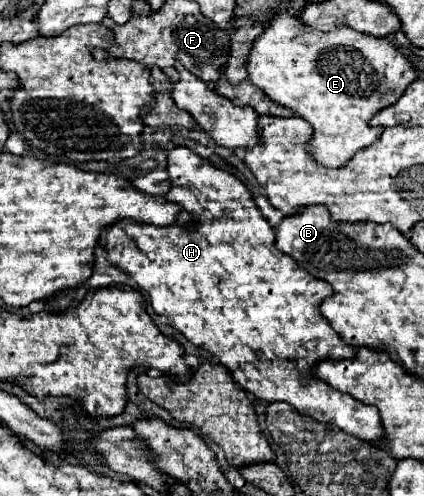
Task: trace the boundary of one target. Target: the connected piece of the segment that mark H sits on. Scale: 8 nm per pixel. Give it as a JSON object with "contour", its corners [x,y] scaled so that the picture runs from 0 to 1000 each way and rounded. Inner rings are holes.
{"contour":[[[415,294],[396,306],[392,347],[401,355],[401,383],[387,391],[387,399],[429,415],[453,435],[453,452],[288,452],[283,460],[297,476],[316,484],[316,492],[250,496],[250,512],[274,532],[274,540],[302,552],[330,581],[354,593],[368,633],[392,637],[396,653],[429,669],[458,698],[472,698],[509,718],[519,734],[542,746],[552,770],[580,790],[594,790],[604,802],[627,810],[679,810],[708,835],[726,835],[755,851],[788,851],[811,871],[854,887],[901,887],[906,871],[892,827],[882,819],[863,819],[830,798],[802,794],[774,774],[722,758],[722,750],[755,726],[830,722],[840,710],[840,702],[821,698],[750,629],[755,609],[783,593],[783,577],[731,556],[679,512],[646,500],[646,468],[608,423],[599,423],[594,431],[575,431],[575,415],[604,415],[594,411],[599,403],[585,379],[552,351],[509,339],[486,319],[458,310],[443,294]],[[495,419],[571,419],[571,440],[538,440],[528,435],[528,427],[509,435],[505,427],[495,427]]]}

